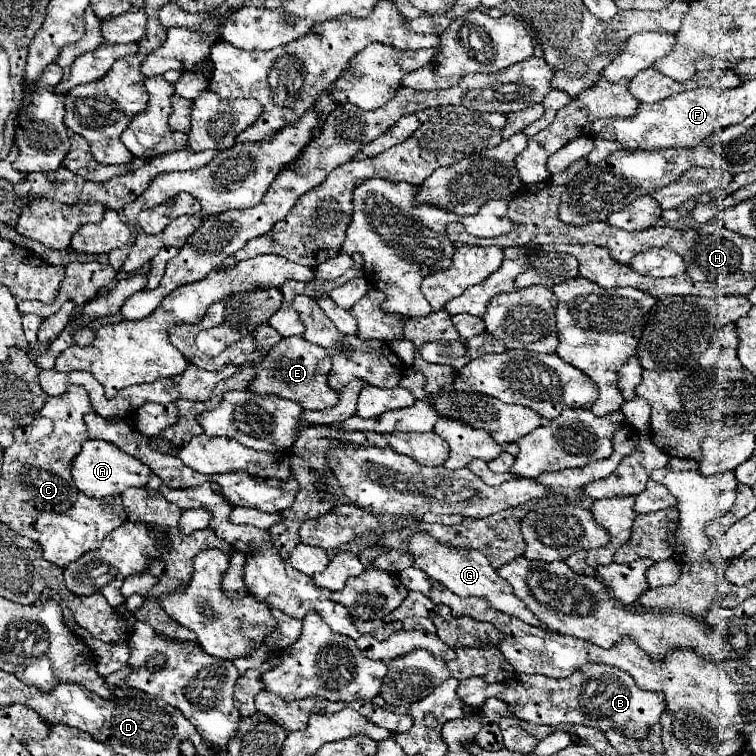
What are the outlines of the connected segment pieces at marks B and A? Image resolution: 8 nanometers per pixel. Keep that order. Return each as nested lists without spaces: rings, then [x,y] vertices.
[[[586,663],[566,679],[550,679],[544,675],[514,675],[504,683],[486,683],[480,677],[470,677],[458,683],[458,697],[470,707],[482,707],[488,697],[496,697],[508,703],[510,711],[518,719],[534,725],[560,725],[580,723],[598,731],[616,727],[630,739],[646,739],[650,727],[658,723],[666,709],[664,695],[642,691],[626,671],[620,671],[602,663]]]
[[[88,439],[82,445],[82,451],[78,453],[74,467],[72,467],[72,479],[78,491],[82,491],[88,497],[108,497],[108,495],[120,495],[128,487],[144,487],[148,483],[150,467],[146,467],[136,457],[130,457],[122,453],[118,447],[106,441]]]

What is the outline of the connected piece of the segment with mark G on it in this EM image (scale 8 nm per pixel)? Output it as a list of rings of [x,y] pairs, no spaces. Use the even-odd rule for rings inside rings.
[[[418,533],[414,535],[414,539],[410,541],[410,553],[414,555],[414,561],[416,561],[416,567],[426,571],[434,581],[442,583],[444,587],[448,587],[452,593],[456,593],[458,597],[484,597],[488,601],[488,605],[496,611],[502,611],[502,613],[508,613],[512,617],[518,617],[520,621],[524,623],[530,623],[530,625],[536,625],[536,627],[542,627],[546,631],[554,631],[546,625],[542,625],[538,621],[538,617],[528,611],[528,607],[516,599],[516,595],[512,593],[512,587],[506,579],[502,579],[490,565],[490,561],[486,559],[486,555],[482,555],[480,551],[464,551],[464,549],[450,549],[450,547],[444,547],[444,545],[438,545],[430,535],[426,533]]]

